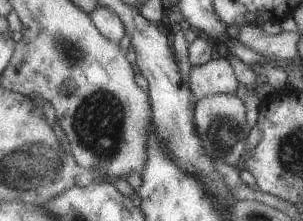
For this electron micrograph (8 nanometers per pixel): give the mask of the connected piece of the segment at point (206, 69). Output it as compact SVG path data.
M218 58L192 67L188 84L198 100L216 94L236 94L240 83L229 60Z

